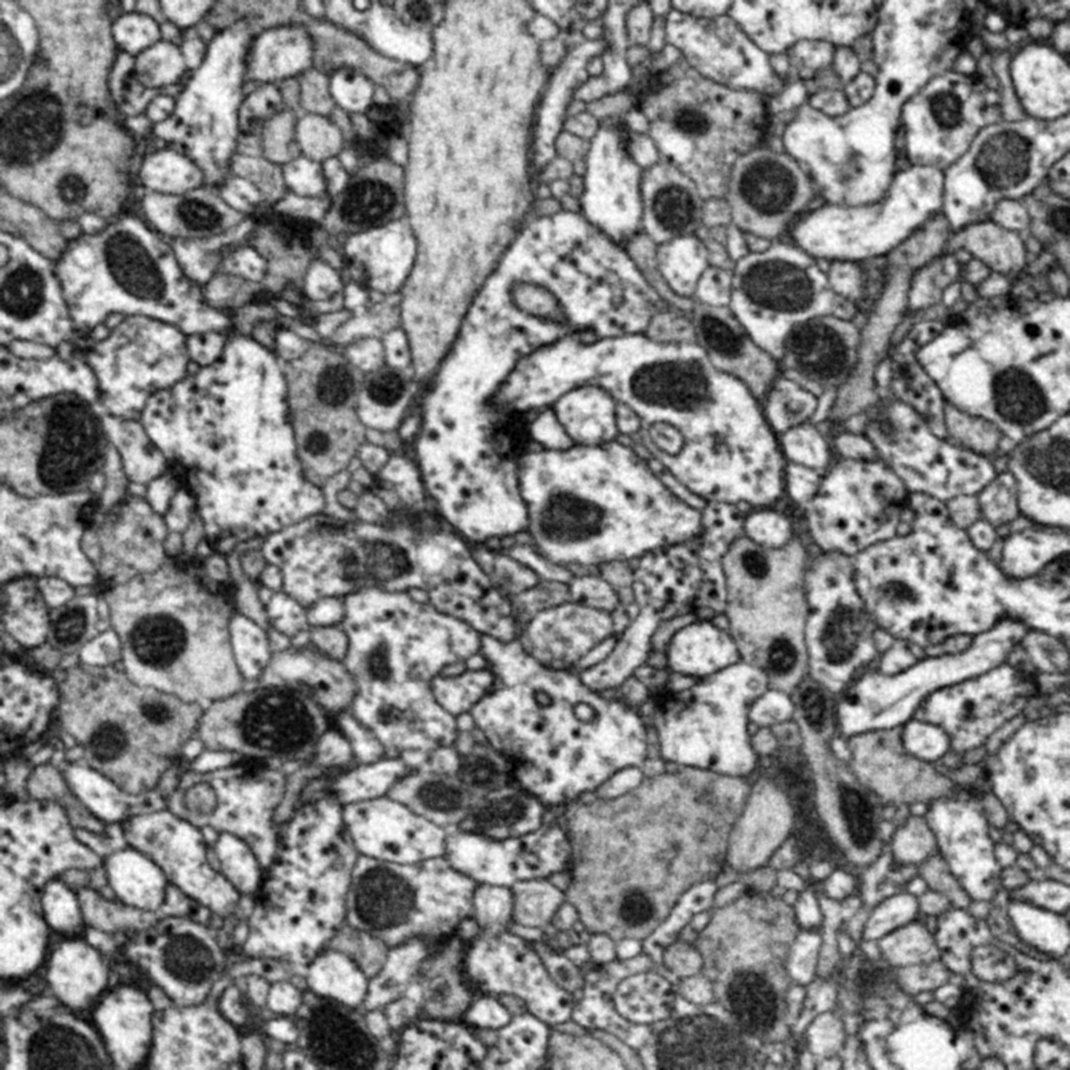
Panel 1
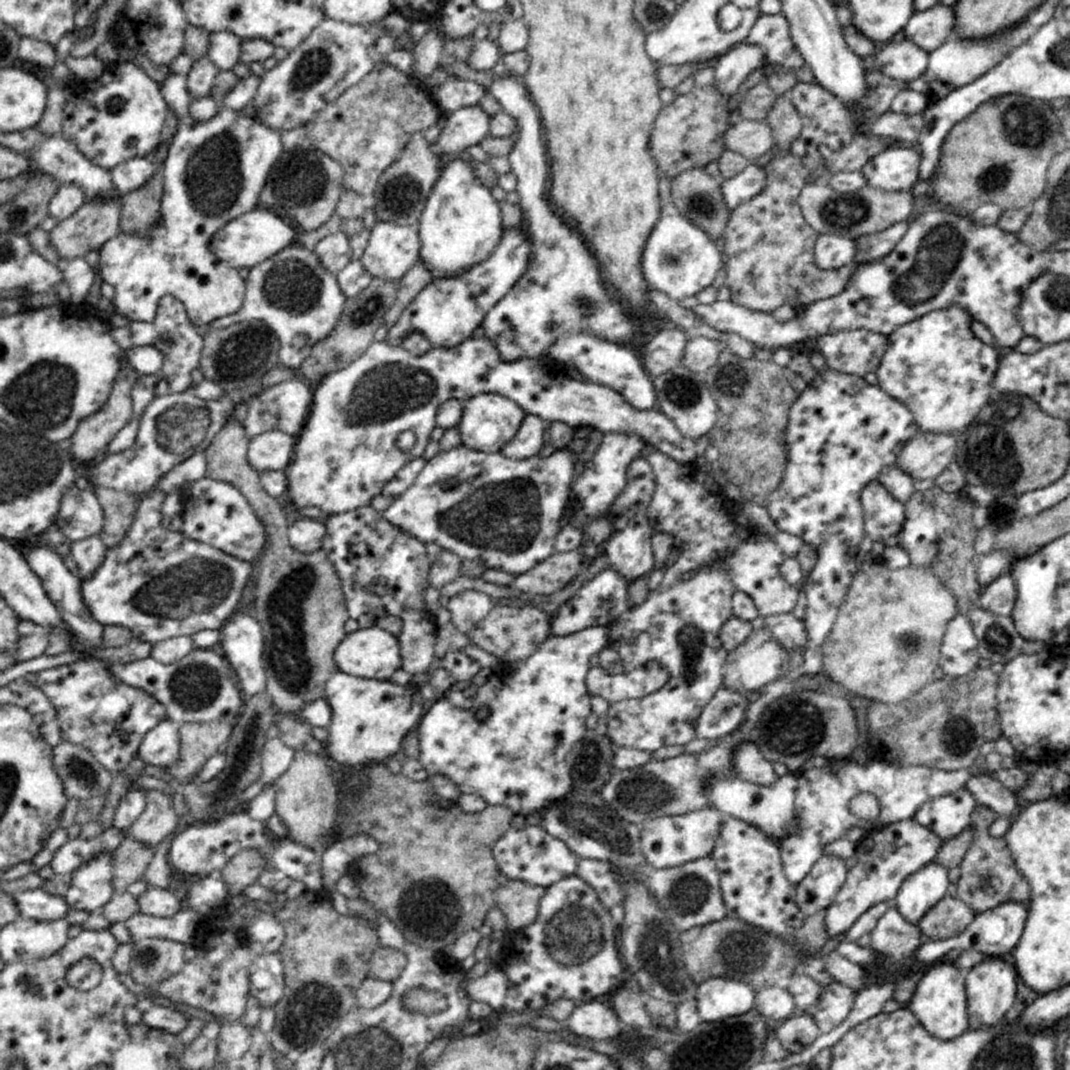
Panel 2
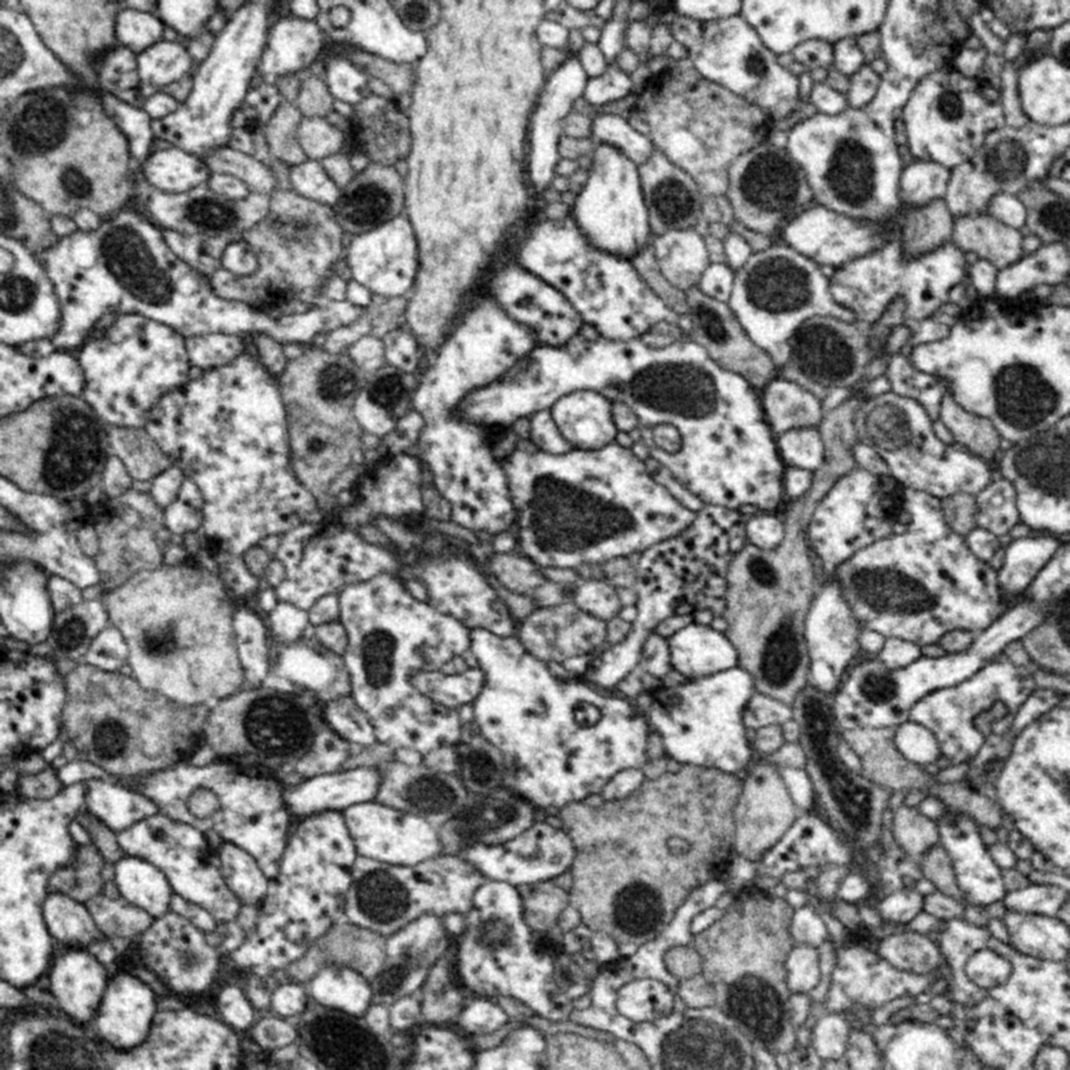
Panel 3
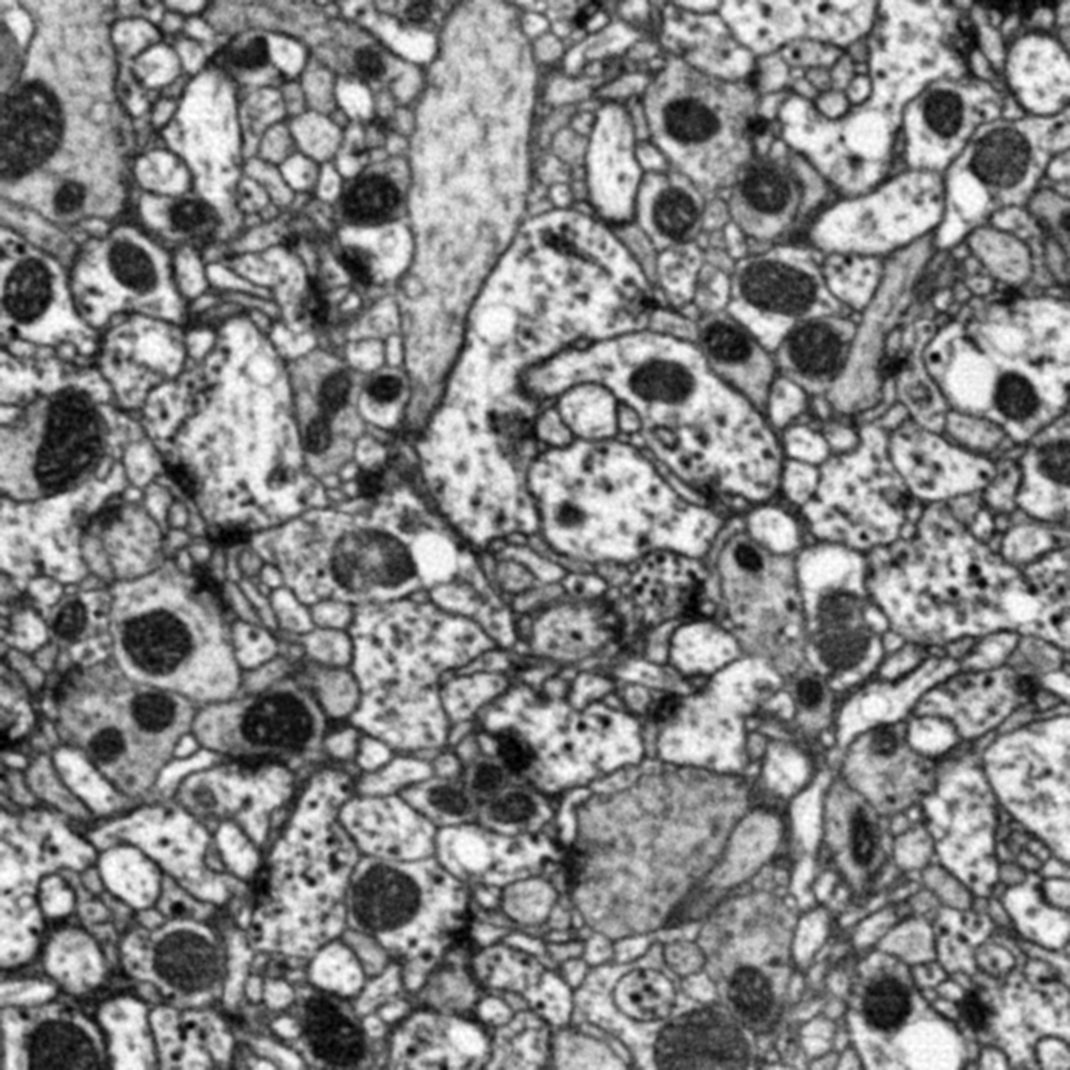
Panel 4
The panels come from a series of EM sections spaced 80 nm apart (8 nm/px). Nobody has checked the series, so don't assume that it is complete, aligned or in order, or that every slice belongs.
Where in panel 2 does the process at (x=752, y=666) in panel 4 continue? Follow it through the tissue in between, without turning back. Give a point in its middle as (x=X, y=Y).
(x=369, y=717)

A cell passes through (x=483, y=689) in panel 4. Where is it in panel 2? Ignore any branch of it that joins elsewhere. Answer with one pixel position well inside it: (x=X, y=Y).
(x=649, y=678)

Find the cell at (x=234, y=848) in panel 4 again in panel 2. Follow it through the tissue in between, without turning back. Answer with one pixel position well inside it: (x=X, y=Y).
(x=817, y=889)

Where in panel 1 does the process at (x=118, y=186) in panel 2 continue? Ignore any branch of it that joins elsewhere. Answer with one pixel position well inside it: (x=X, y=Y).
(x=835, y=233)

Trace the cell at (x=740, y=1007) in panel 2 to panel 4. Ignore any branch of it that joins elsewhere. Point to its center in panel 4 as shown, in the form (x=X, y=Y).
(x=336, y=968)

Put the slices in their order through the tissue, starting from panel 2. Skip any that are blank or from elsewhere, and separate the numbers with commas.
2, 3, 1, 4

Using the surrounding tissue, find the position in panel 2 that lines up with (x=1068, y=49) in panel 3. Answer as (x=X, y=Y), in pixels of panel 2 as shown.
(x=1, y=49)

